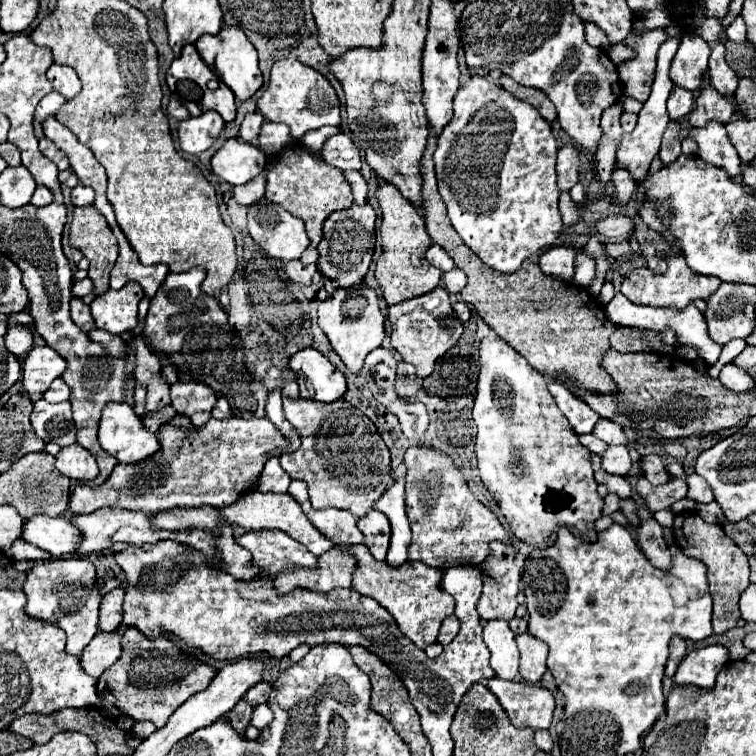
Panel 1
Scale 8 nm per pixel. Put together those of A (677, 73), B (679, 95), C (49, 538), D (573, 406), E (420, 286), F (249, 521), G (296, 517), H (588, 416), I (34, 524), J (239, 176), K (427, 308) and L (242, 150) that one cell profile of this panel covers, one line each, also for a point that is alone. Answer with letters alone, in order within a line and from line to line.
A
B
C I
D H
E
F G
J L
K

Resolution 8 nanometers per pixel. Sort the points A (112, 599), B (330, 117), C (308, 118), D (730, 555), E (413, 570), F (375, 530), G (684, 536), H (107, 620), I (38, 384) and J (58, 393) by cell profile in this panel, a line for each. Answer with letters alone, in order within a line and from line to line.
A H
B C
D G
E
F
I
J

